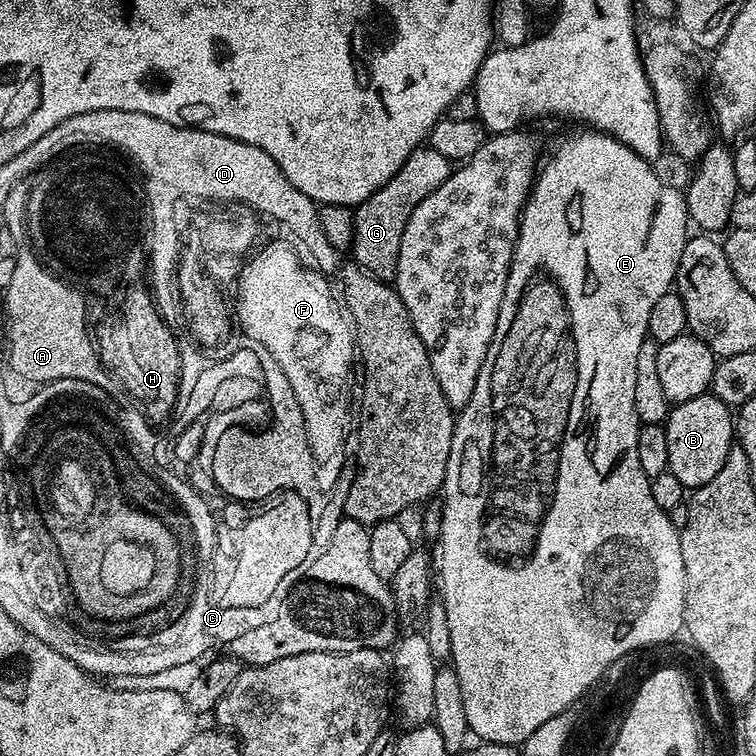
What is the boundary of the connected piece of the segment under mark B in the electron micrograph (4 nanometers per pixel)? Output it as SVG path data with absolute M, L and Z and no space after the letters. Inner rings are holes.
M711 394L690 398L669 411L666 438L670 442L668 471L684 484L685 489L700 488L722 470L722 462L726 462L726 454L734 446L733 409Z

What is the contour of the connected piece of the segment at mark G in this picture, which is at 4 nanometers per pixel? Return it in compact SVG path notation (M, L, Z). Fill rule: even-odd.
M421 146L414 149L410 158L402 162L402 170L390 178L370 198L366 198L354 208L354 242L350 249L351 259L359 268L364 268L371 276L389 282L396 279L396 263L398 250L402 246L402 230L406 230L406 222L410 214L446 178L450 178L454 171L453 161L442 158L438 150Z

